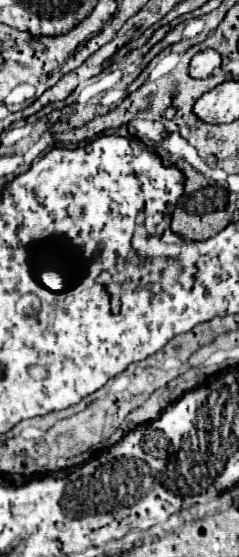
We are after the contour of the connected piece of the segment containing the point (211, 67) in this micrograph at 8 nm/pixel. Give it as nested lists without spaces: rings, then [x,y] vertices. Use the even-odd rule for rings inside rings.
[[[203,50],[203,52],[197,52],[197,54],[191,58],[189,74],[191,74],[193,78],[207,78],[207,76],[211,76],[219,66],[221,66],[221,56],[219,56],[215,50]]]

